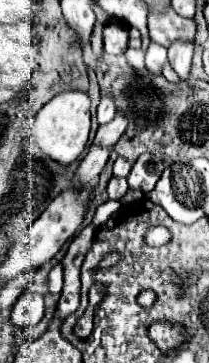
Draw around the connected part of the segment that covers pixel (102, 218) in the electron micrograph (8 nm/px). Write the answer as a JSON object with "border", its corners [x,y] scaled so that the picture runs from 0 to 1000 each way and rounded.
{"border":[[[517,551],[517,556],[498,556],[498,562],[478,562],[469,573],[459,573],[459,584],[450,584],[450,601],[440,601],[440,612],[431,612],[431,623],[450,623],[450,628],[478,628],[545,584],[565,584],[574,579],[574,556],[555,556],[555,551]]]}

